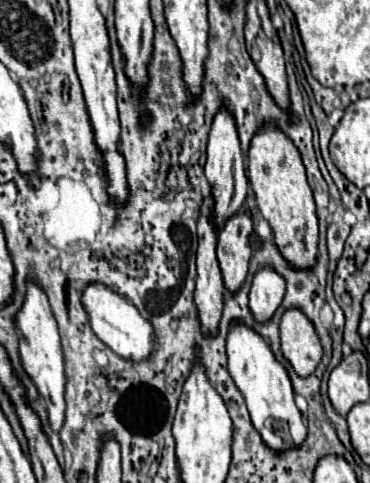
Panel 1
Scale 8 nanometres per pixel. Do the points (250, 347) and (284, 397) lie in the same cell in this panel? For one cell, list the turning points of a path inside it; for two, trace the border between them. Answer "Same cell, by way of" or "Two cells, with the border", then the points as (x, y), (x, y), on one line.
Same cell, by way of (285, 382)

